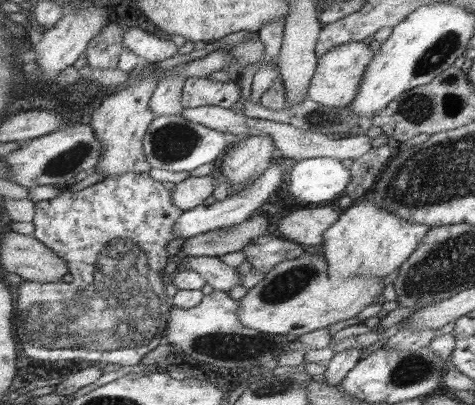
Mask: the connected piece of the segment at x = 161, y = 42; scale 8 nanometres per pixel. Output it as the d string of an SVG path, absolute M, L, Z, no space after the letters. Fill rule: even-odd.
M136 27L128 29L122 35L122 45L128 51L136 53L139 60L149 61L150 63L168 59L168 57L176 55L179 51L179 48L172 40L160 39L160 37L154 36L154 33Z

